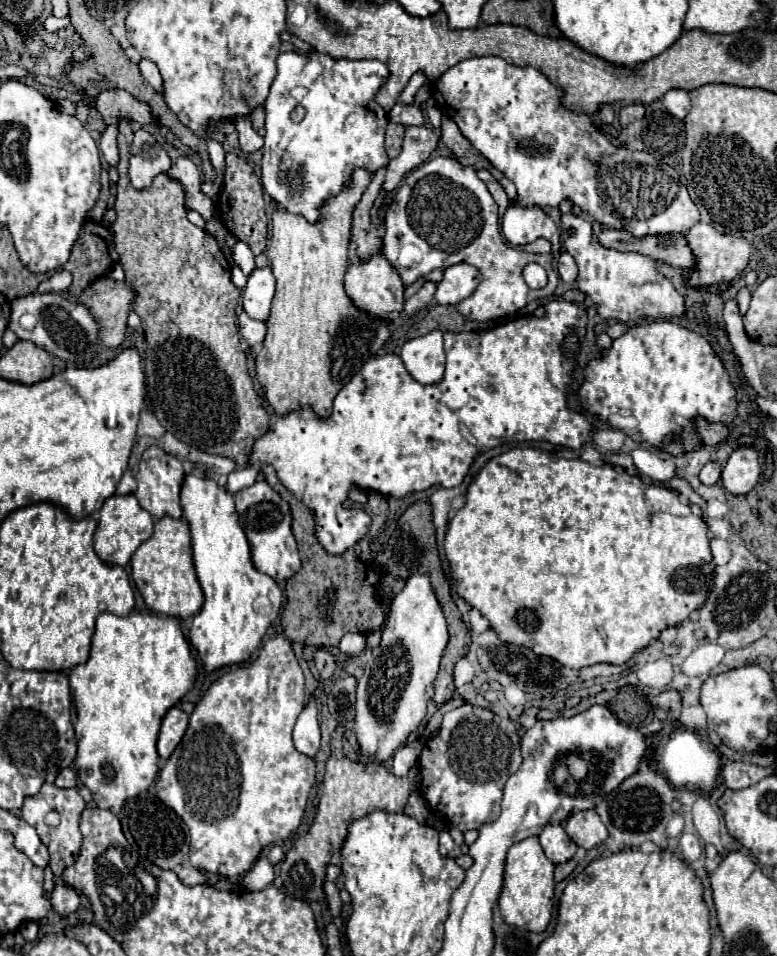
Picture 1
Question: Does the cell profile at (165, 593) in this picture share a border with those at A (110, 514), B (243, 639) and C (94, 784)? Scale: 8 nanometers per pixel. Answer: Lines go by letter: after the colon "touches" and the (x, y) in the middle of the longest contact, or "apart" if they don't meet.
A: touches (141, 544)
B: touches (194, 565)
C: touches (165, 614)

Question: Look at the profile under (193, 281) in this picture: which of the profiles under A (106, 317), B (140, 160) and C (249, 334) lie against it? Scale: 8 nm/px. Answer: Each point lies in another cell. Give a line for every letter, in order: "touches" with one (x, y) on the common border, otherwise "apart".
A: touches (135, 290)
B: touches (128, 170)
C: touches (238, 329)

